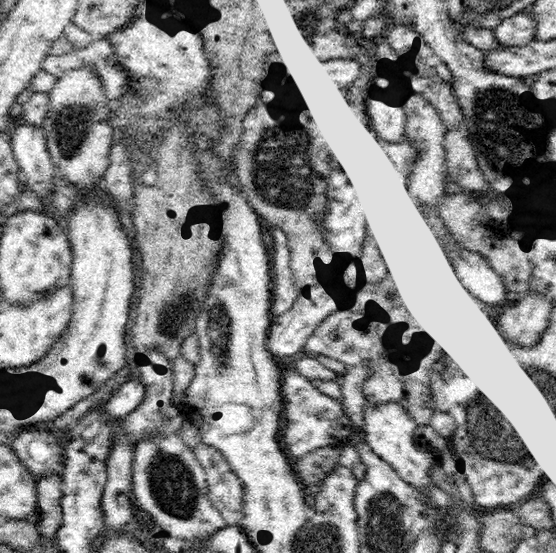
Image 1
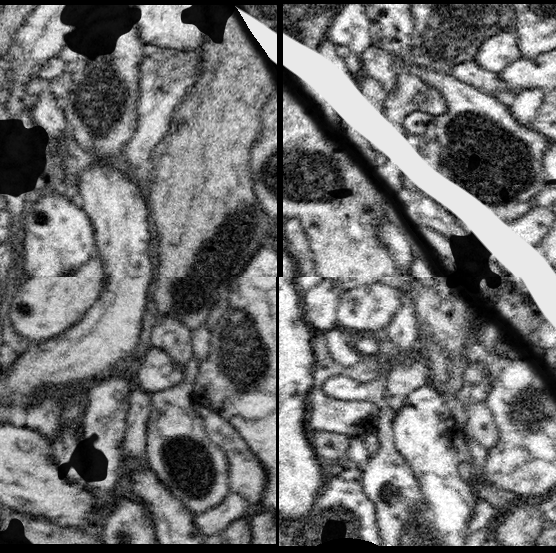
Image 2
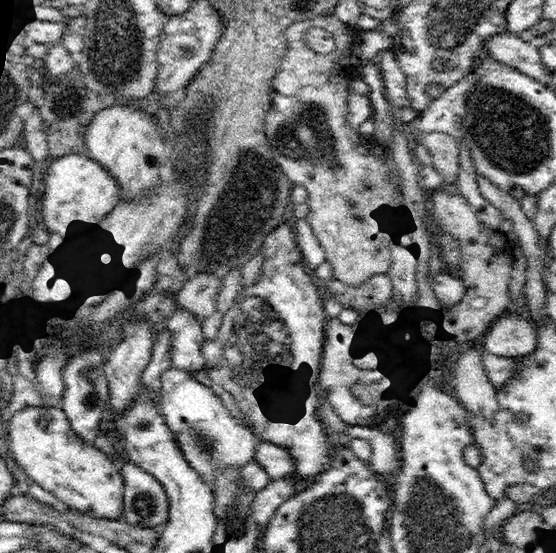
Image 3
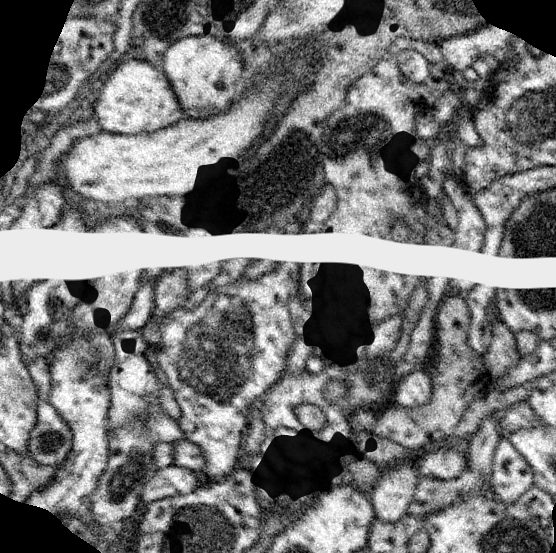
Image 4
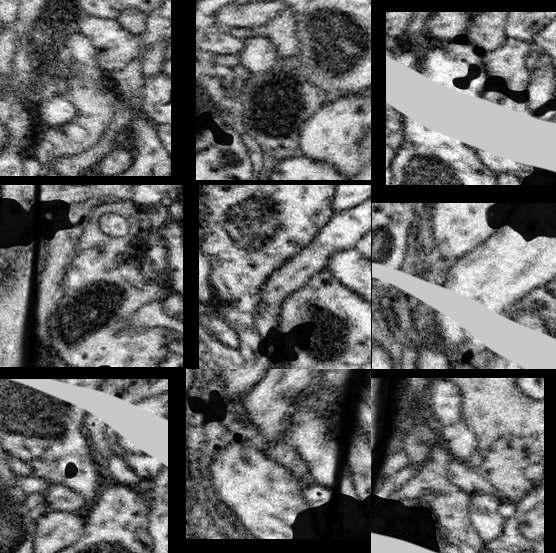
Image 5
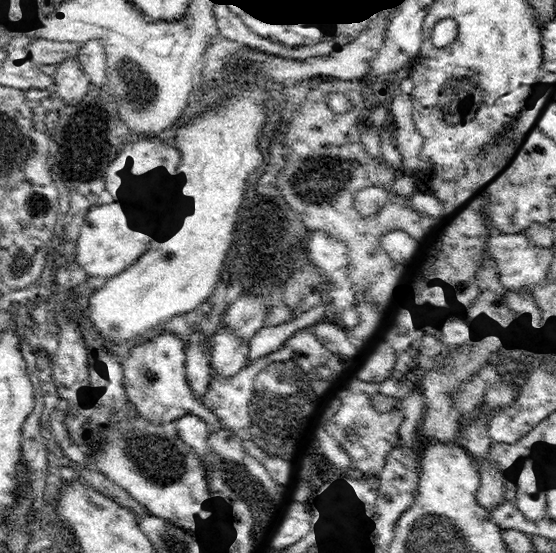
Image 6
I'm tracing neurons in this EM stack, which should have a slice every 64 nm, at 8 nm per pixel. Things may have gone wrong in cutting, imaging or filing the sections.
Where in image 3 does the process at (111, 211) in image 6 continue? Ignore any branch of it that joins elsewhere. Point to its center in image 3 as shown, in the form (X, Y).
(80, 193)

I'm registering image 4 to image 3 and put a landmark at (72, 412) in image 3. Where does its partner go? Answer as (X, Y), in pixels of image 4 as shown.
(23, 336)

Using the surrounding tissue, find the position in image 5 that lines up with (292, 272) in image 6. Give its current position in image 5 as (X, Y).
(411, 418)

